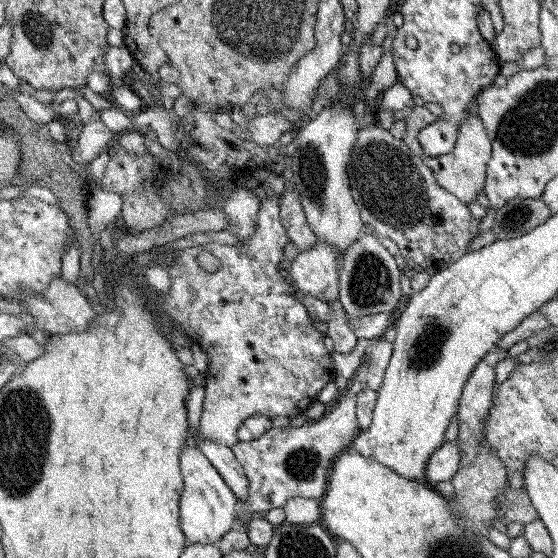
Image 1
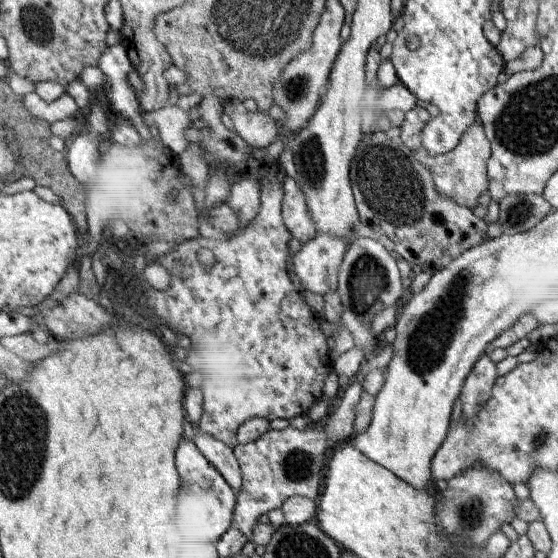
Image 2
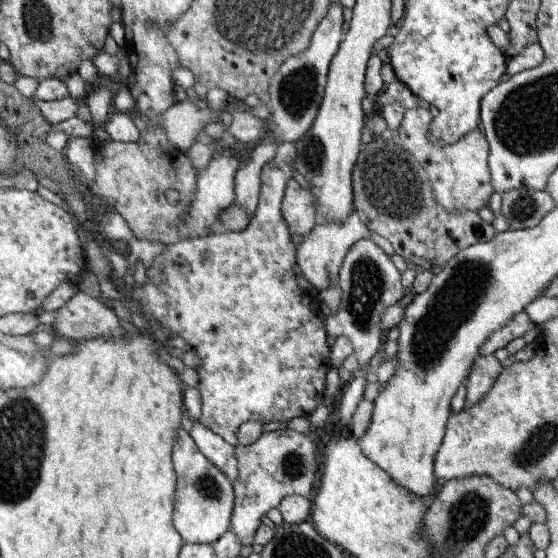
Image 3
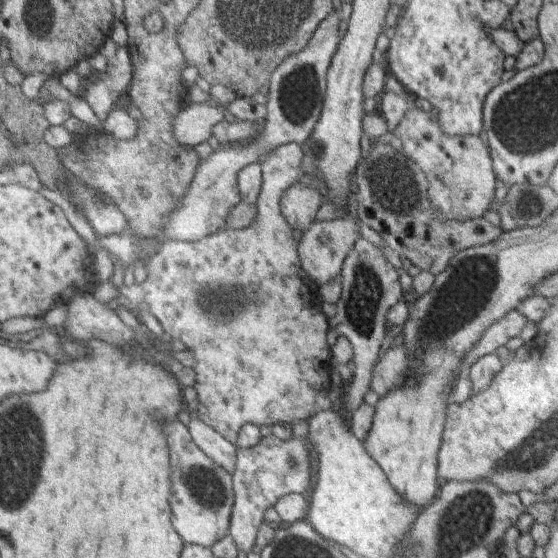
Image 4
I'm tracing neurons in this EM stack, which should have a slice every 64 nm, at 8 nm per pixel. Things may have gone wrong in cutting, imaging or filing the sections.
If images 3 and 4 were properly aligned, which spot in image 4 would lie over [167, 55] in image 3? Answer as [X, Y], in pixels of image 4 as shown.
[167, 55]

